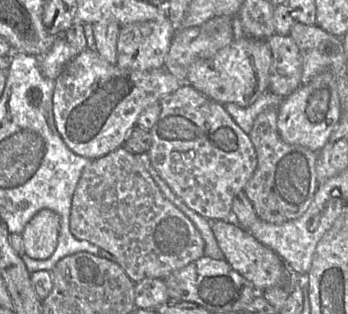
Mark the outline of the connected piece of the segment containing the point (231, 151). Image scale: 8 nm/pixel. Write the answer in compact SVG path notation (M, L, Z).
M182 83L178 90L162 97L159 104L159 118L149 130L152 138L148 153L152 166L188 208L210 222L229 220L233 198L244 191L257 165L256 152L249 135L234 122L222 104L211 100L188 83Z

